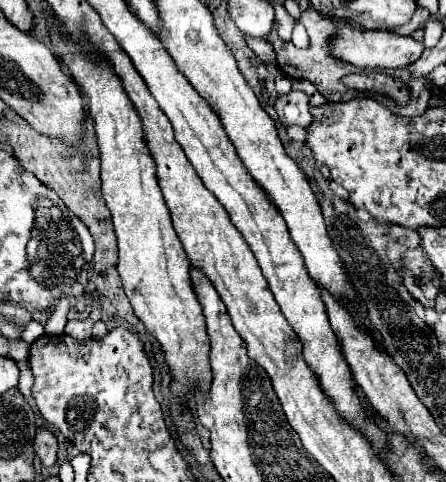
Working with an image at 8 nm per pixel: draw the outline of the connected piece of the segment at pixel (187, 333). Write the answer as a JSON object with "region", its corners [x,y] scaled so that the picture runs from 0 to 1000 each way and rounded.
{"region":[[[108,39],[103,48],[108,48],[103,73],[112,77],[121,102],[139,114],[170,172],[188,185],[188,193],[202,205],[197,222],[215,255],[215,280],[220,280],[220,305],[229,330],[229,409],[251,442],[256,479],[265,492],[265,566],[274,575],[278,608],[287,612],[305,658],[359,707],[372,749],[386,766],[386,778],[395,782],[386,799],[386,815],[417,836],[417,815],[430,811],[430,795],[439,795],[448,811],[466,811],[466,695],[457,687],[457,654],[448,645],[448,629],[439,620],[439,608],[430,604],[426,541],[413,529],[413,512],[386,471],[381,438],[368,421],[368,409],[359,405],[359,388],[350,380],[350,346],[341,346],[341,326],[332,322],[332,313],[323,313],[323,288],[314,288],[314,247],[305,247],[305,230],[296,230],[296,218],[287,214],[287,197],[278,197],[278,185],[269,180],[269,164],[260,164],[260,156],[251,156],[242,139],[215,139],[211,131],[197,131],[184,118],[188,106],[170,106],[170,98],[152,89],[152,73],[135,64],[135,48],[126,48],[121,39]]]}

